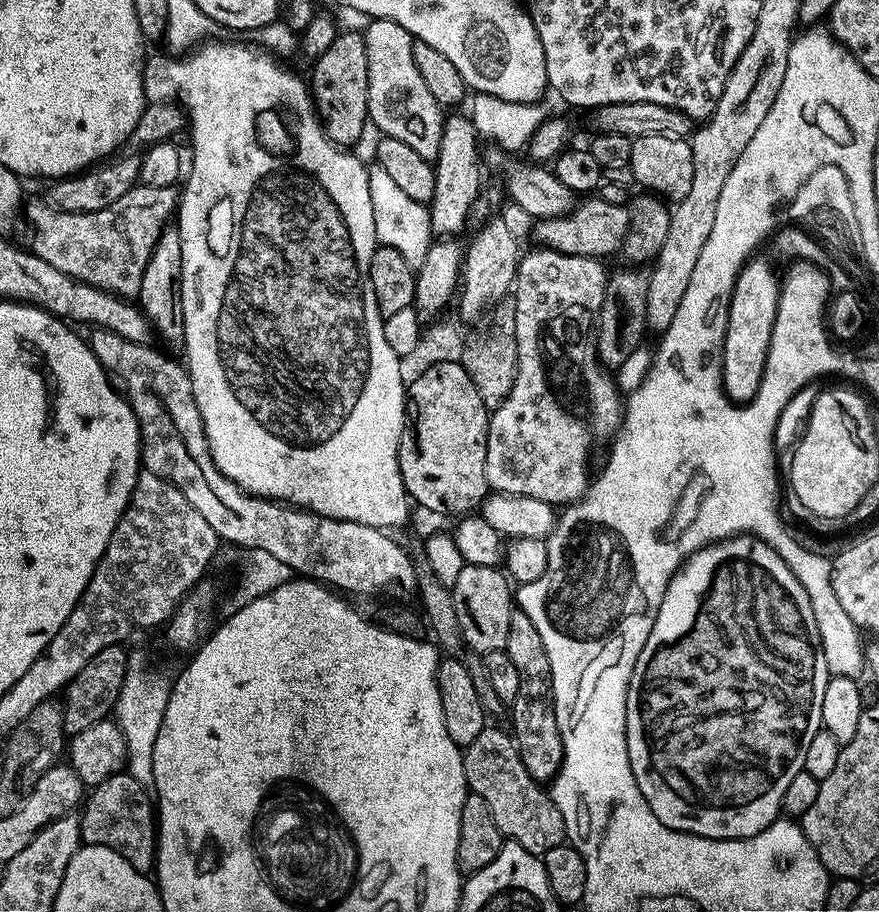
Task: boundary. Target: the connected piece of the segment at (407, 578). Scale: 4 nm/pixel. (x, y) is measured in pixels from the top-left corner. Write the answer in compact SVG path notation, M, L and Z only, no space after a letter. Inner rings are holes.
M93 327L91 333L92 352L118 385L119 391L136 415L140 427L140 459L143 467L182 490L182 494L186 494L186 502L190 502L190 506L194 506L194 510L198 510L198 514L202 514L202 518L210 522L221 541L229 540L240 548L274 554L274 558L278 558L278 562L286 562L293 573L300 575L301 572L308 576L304 578L323 582L344 594L380 592L391 584L409 590L415 589L416 566L413 557L408 557L403 546L392 537L395 535L389 534L385 529L323 516L287 502L269 500L266 496L254 496L245 492L229 476L224 476L210 454L210 446L204 436L202 414L198 410L198 402L194 402L194 390L187 367L181 361L179 364L178 361L163 356L152 344L126 342L126 338L118 338L118 334L105 328Z

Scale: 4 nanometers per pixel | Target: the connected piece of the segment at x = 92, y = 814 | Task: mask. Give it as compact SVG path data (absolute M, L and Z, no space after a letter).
M127 771L115 772L87 793L83 808L84 812L79 813L80 839L85 845L109 847L126 858L136 871L153 871L158 851L158 816L149 789L143 788Z

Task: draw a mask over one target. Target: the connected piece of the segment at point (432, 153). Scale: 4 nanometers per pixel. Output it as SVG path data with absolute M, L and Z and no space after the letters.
M372 18L367 24L368 29L362 32L366 63L369 66L367 119L372 128L377 128L377 133L398 138L398 142L406 142L406 146L422 154L422 158L435 161L438 148L442 146L442 126L446 112L434 94L430 94L418 66L414 66L414 38L393 20Z

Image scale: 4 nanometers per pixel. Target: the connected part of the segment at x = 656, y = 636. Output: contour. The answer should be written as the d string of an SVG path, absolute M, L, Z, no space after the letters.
M747 534L732 536L729 540L718 541L717 544L707 544L704 548L698 549L693 556L689 556L680 565L680 569L673 574L672 581L668 584L662 606L654 618L654 626L650 630L650 638L646 638L646 646L642 646L642 654L638 654L638 658L634 662L634 670L630 674L630 682L628 683L628 697L626 698L626 730L624 733L628 743L630 770L634 774L638 790L642 790L642 798L646 798L646 802L650 806L650 810L654 810L658 822L662 822L679 832L689 832L695 836L714 838L715 840L741 840L742 838L750 838L754 834L769 828L781 815L786 786L790 786L790 781L794 778L794 774L804 771L806 750L809 748L814 734L822 731L822 694L826 694L829 675L830 673L826 666L826 654L818 634L818 622L814 622L814 610L810 607L810 597L806 595L802 582L798 582L798 578L794 578L790 566L786 566L786 562L782 562L780 555L766 541L760 540L757 536Z

